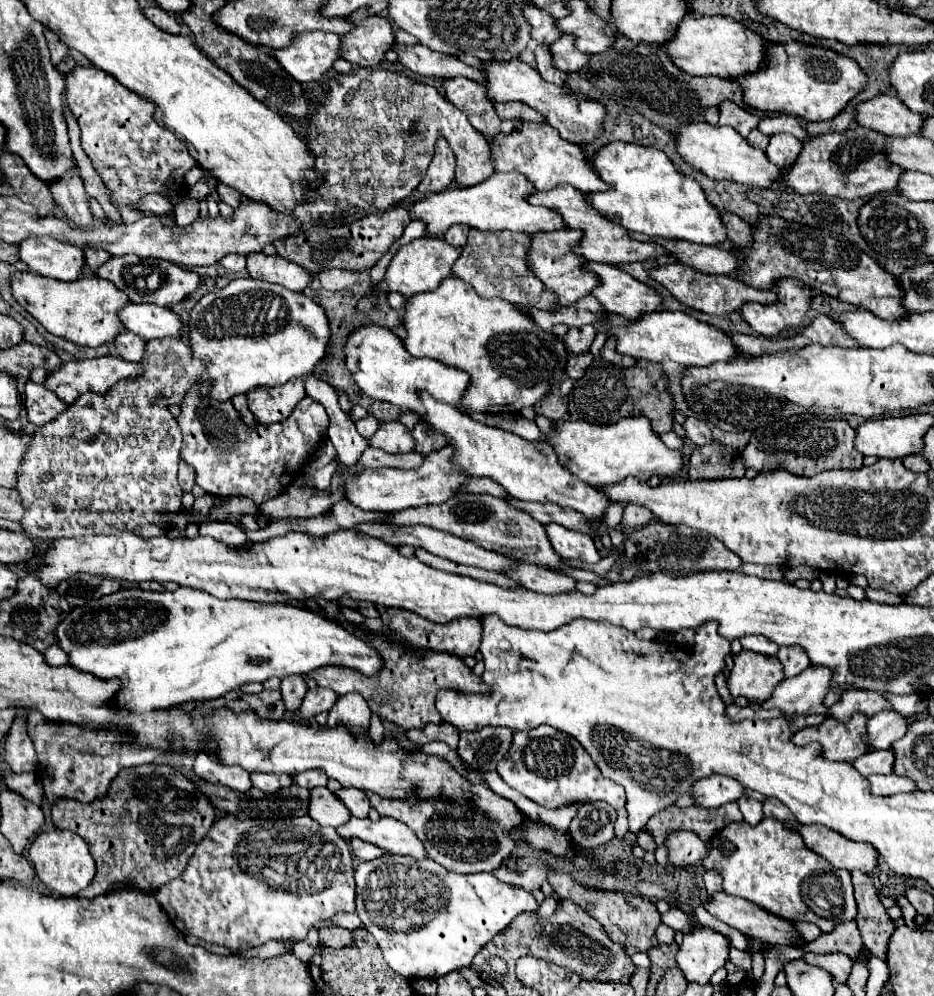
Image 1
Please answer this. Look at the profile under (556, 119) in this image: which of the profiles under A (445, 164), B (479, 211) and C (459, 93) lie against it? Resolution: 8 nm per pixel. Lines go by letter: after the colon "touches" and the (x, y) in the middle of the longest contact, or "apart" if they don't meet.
A: apart
B: apart
C: touches (486, 95)

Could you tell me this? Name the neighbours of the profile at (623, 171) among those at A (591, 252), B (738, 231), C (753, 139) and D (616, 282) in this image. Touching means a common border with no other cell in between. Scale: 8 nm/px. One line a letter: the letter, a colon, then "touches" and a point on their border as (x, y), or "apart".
A: touches (605, 215)
B: touches (723, 225)
C: apart
D: apart

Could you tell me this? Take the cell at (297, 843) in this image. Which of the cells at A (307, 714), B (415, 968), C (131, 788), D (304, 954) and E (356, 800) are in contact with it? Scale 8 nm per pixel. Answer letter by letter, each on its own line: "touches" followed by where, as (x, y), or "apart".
A: apart
B: touches (355, 890)
C: touches (188, 859)
D: touches (305, 936)
E: apart

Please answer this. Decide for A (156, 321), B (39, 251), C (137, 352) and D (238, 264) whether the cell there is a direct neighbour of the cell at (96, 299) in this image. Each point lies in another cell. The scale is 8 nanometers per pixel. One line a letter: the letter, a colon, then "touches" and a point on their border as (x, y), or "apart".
A: touches (119, 318)
B: touches (53, 277)
C: touches (117, 335)
D: apart

